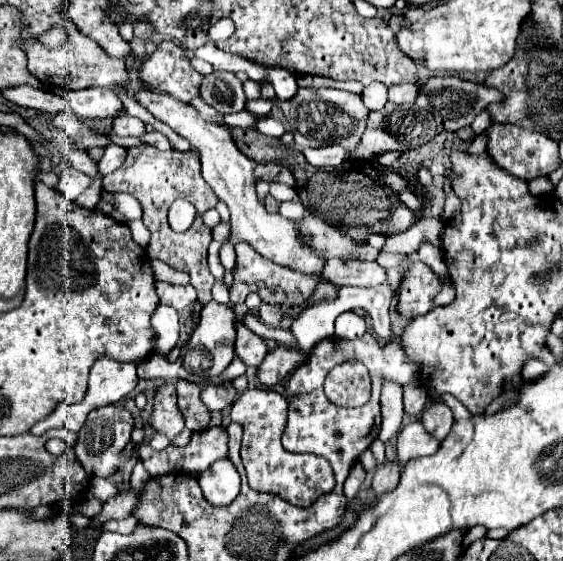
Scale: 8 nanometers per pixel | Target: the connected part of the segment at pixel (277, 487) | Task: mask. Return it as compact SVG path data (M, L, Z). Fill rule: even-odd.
M247 389L231 405L231 419L243 427L240 456L251 489L281 495L297 507L309 507L319 495L335 485L331 465L311 453L289 453L281 447L281 435L287 427L287 397L273 389Z

